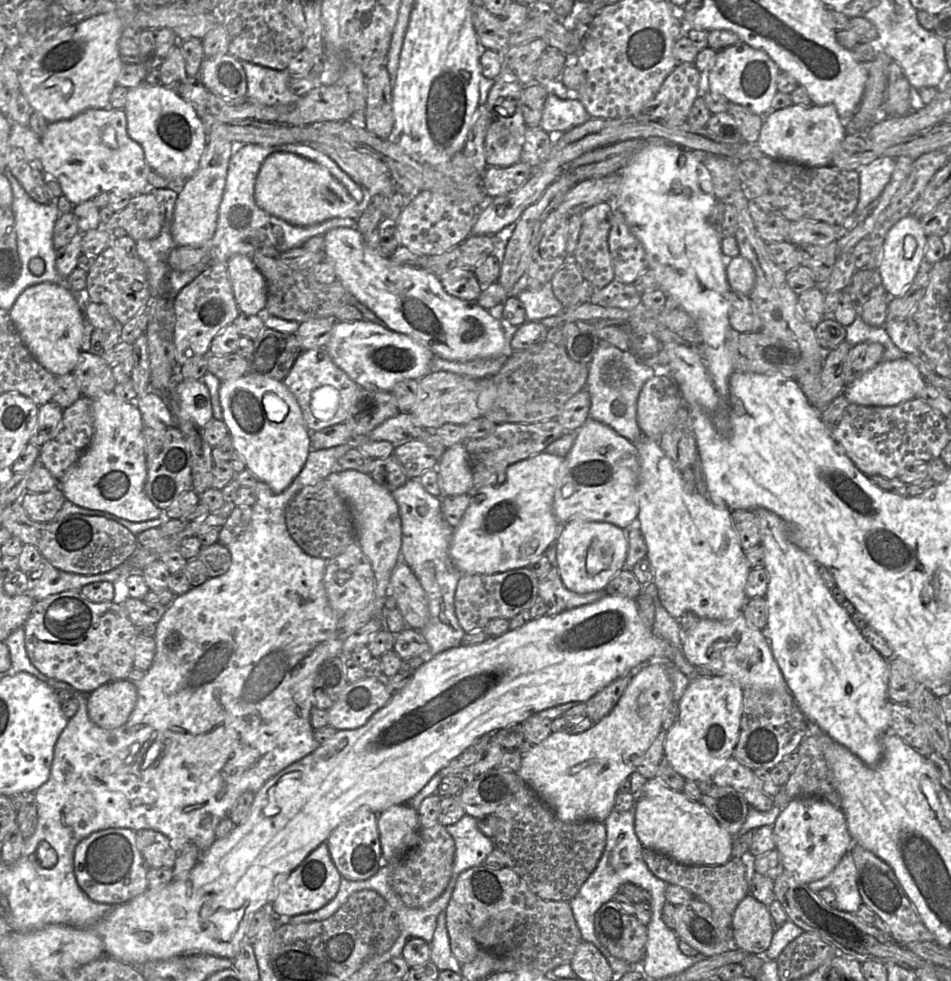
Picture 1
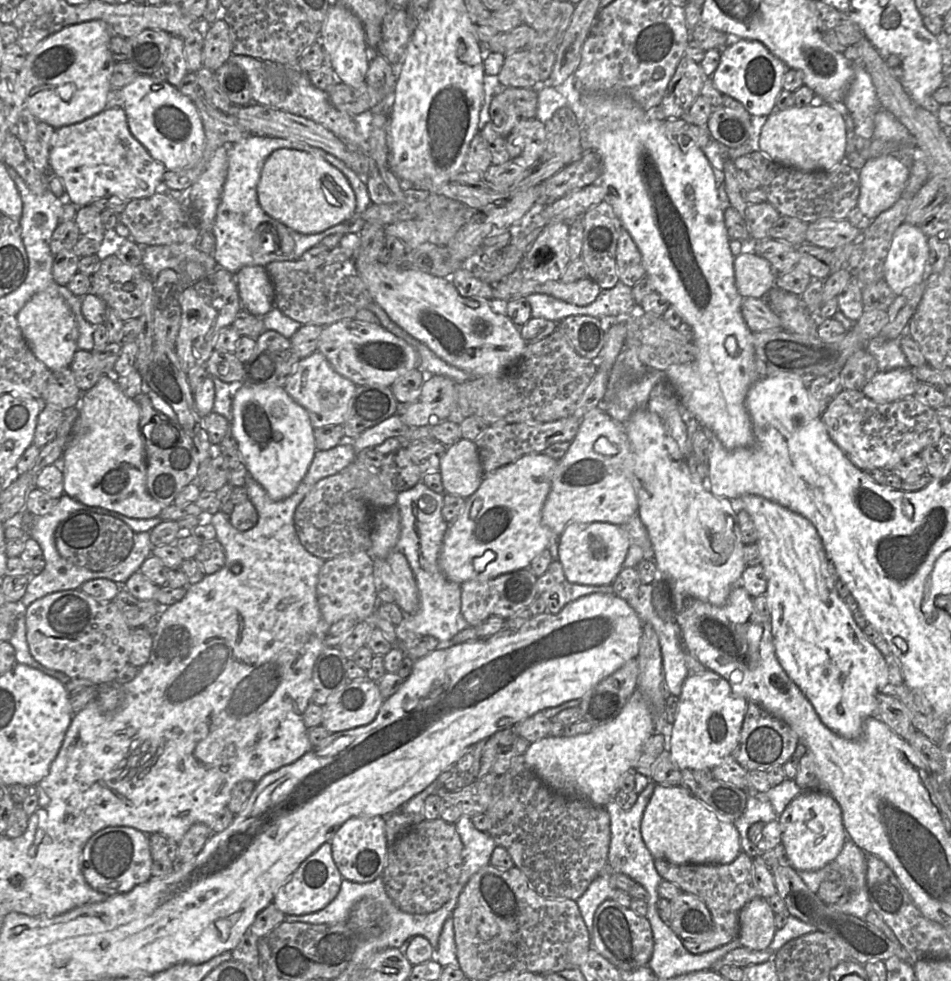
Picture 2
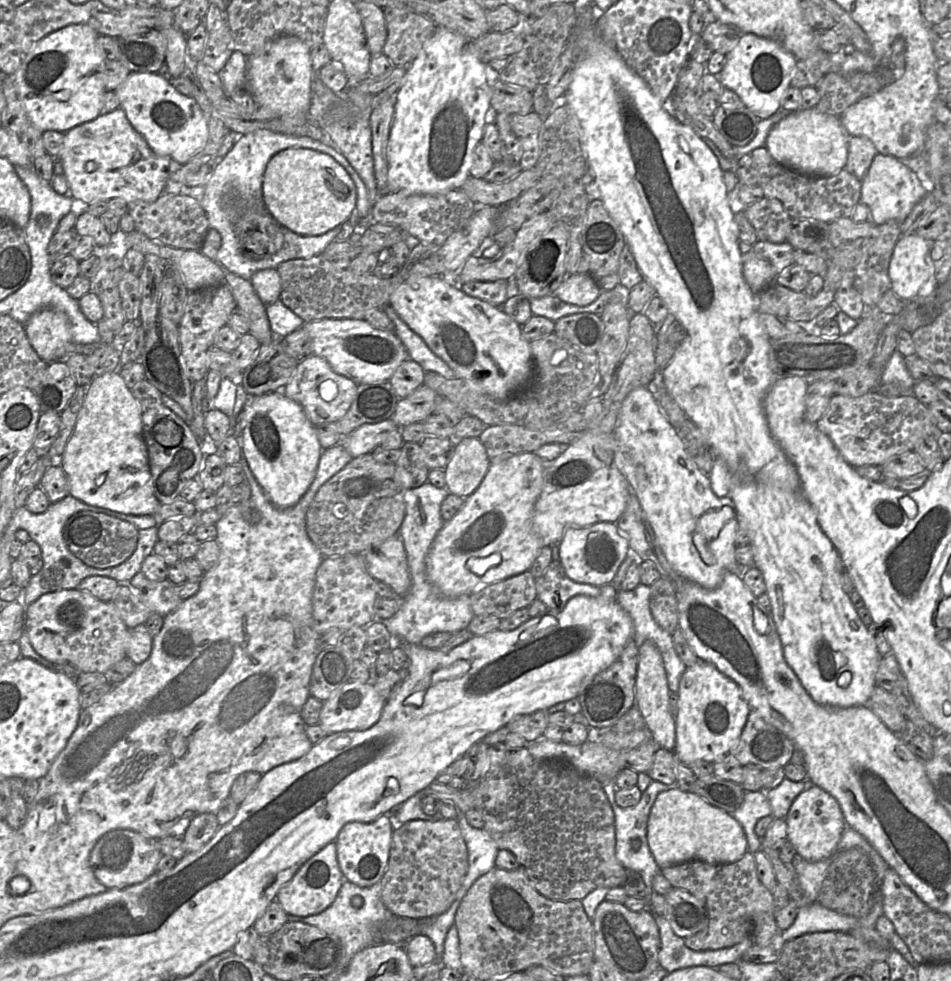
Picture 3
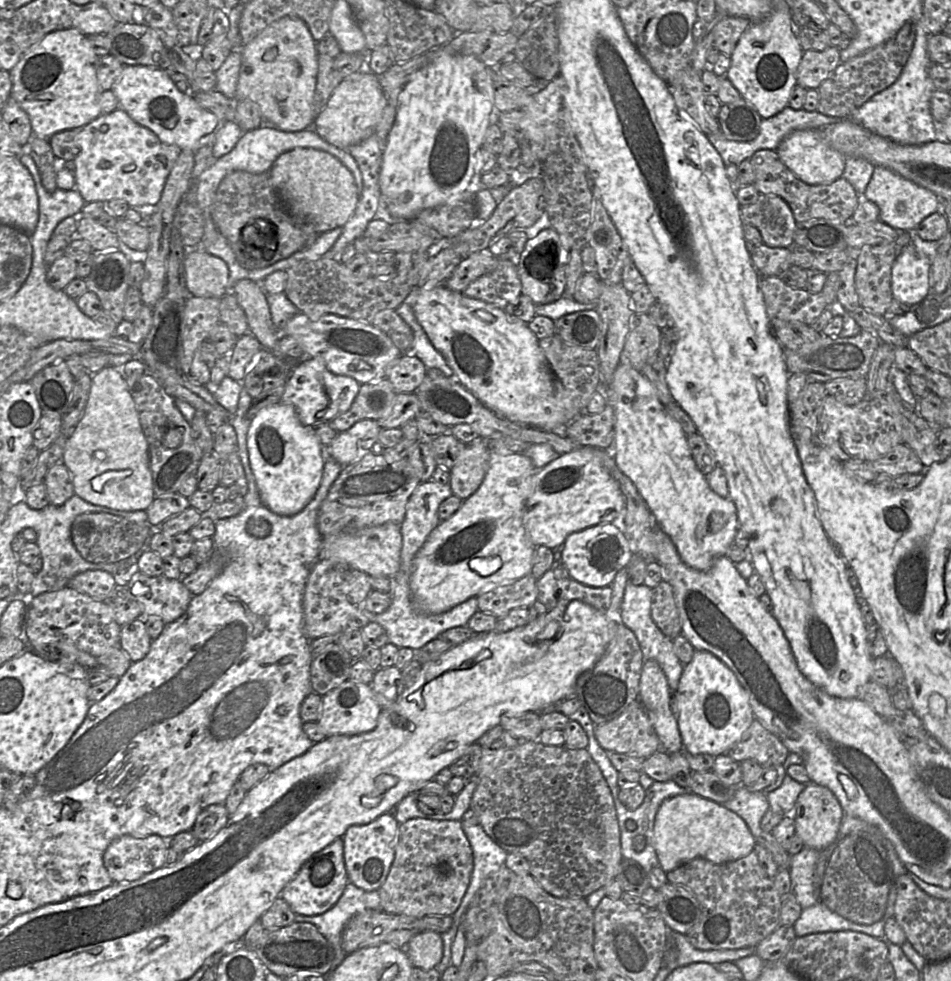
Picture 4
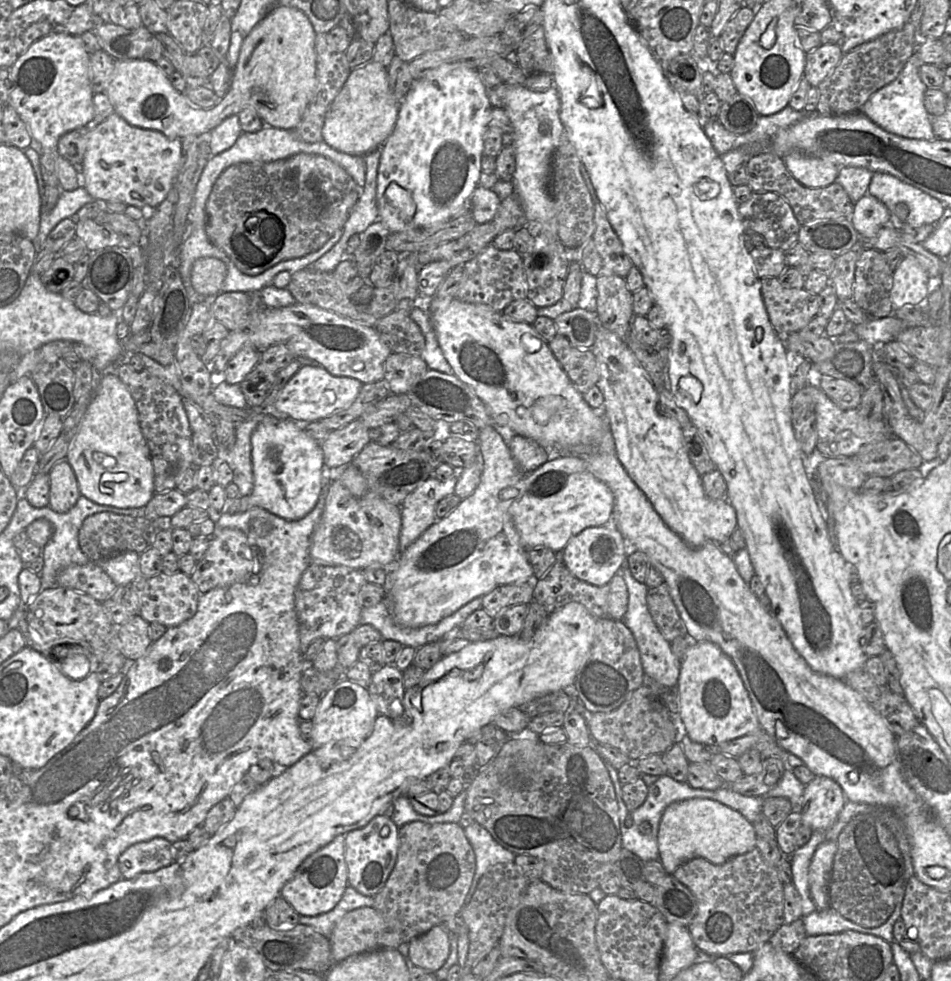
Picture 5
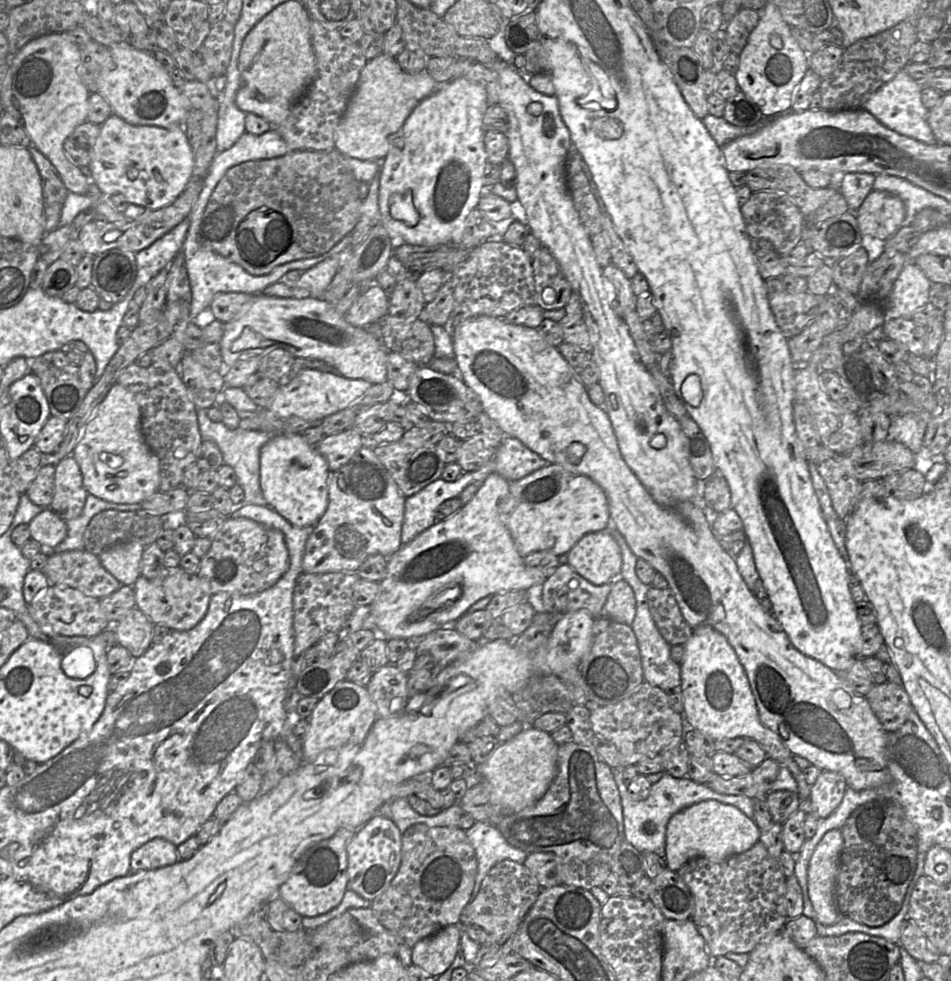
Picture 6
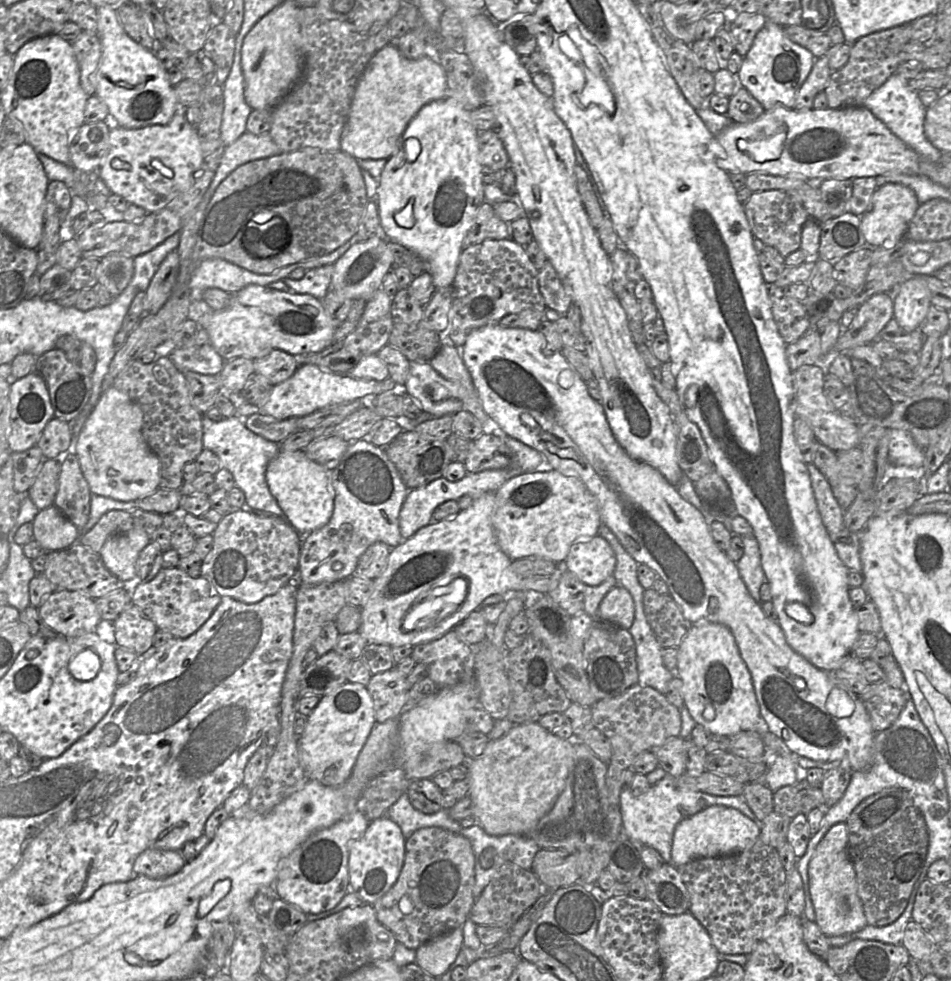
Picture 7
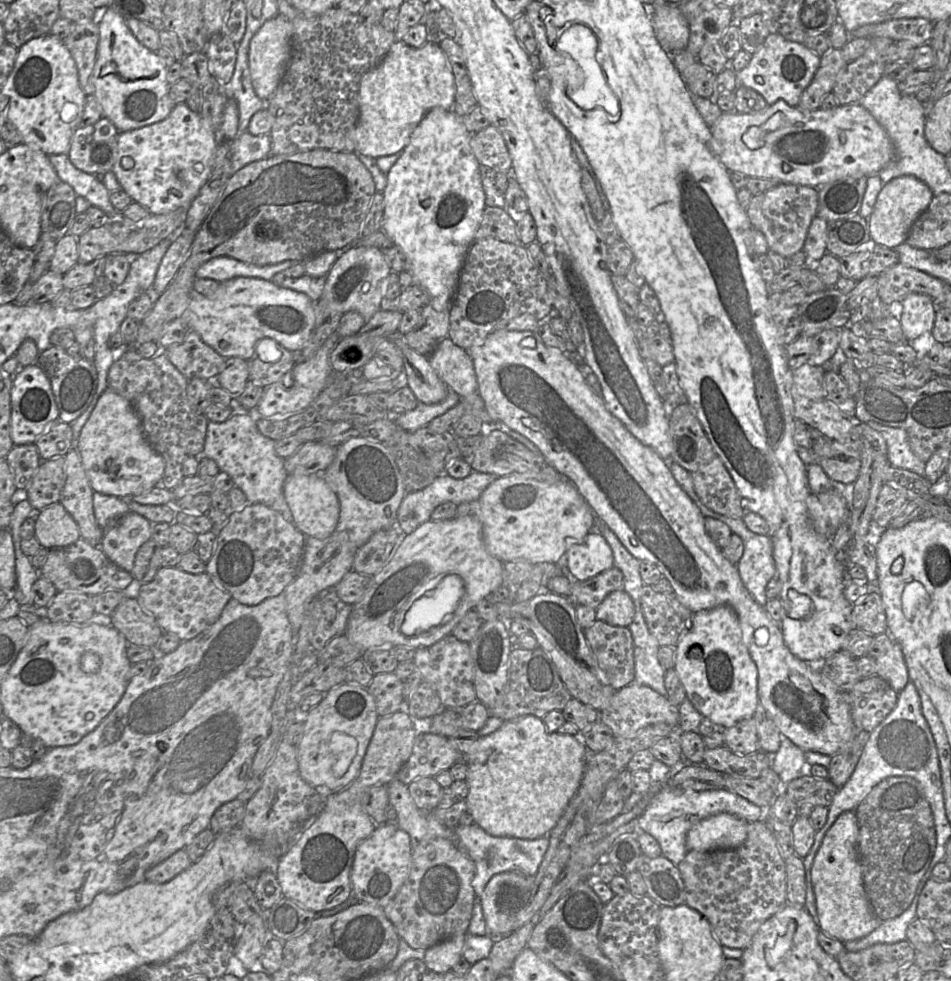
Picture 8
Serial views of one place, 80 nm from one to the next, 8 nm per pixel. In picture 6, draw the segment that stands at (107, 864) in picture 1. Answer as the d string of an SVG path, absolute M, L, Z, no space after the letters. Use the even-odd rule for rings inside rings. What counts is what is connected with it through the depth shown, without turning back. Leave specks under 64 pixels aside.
M153 838L131 853L130 873L155 870L179 861L177 846L163 838Z

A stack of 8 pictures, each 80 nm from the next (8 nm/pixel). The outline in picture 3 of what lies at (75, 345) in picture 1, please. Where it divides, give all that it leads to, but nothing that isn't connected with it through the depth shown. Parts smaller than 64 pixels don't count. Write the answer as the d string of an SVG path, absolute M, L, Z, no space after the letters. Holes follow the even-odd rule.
M43 308L24 324L27 338L37 355L46 363L65 360L66 346L73 342L67 315L56 308Z

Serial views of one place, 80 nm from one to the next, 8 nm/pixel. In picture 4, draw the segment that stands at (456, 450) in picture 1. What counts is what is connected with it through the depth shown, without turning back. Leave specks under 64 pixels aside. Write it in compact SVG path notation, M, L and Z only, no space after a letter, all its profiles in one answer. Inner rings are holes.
M481 437L466 444L450 469L449 485L461 500L470 497L481 485L489 466L488 442Z

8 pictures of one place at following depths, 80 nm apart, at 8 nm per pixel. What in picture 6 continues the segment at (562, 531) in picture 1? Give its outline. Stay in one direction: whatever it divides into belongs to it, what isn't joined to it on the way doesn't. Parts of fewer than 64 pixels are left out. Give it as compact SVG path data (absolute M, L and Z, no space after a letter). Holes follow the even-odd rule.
M607 531L590 532L570 549L565 563L591 584L601 586L620 577L621 549Z

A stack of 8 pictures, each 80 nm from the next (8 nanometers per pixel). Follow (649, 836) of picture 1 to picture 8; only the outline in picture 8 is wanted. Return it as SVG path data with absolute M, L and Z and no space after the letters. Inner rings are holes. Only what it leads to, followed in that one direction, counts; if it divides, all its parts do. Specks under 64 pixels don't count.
M730 813L709 816L695 824L686 835L687 851L729 850L746 840L748 822Z

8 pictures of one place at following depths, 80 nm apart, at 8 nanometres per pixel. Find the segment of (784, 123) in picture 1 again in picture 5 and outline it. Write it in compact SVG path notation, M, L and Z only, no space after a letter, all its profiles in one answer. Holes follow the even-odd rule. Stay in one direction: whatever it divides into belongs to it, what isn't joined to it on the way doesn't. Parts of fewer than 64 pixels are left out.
M791 152L783 158L788 171L803 186L822 188L834 183L839 167L821 158Z

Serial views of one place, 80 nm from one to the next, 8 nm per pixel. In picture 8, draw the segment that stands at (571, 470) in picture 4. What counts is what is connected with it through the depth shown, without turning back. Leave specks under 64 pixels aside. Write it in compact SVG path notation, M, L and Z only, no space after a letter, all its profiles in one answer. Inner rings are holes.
M527 475L497 477L474 505L482 524L487 551L502 561L526 560L533 565L556 564L572 543L586 537L595 527L597 517L568 480L546 482Z

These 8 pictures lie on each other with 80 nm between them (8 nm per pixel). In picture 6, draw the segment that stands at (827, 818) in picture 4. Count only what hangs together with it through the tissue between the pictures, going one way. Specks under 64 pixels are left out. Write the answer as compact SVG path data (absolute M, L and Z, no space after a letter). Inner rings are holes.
M822 771L811 786L810 812L820 819L828 817L841 803L847 789L845 778L832 771Z

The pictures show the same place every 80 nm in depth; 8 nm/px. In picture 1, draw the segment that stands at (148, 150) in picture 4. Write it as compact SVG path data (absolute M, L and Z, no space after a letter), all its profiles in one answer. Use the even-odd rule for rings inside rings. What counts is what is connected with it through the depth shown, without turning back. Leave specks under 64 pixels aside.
M107 107L104 109L87 109L67 120L51 122L41 136L43 153L39 167L50 178L54 178L61 186L63 196L76 206L92 200L101 193L113 191L127 193L130 196L147 192L147 177L152 171L145 160L140 144L132 140L127 133L127 122L124 109Z

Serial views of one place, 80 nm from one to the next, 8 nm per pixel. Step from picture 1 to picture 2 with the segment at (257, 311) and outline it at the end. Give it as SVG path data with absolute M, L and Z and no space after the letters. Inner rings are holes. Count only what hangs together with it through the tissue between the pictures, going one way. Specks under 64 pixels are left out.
M245 266L235 274L242 309L263 317L274 306L274 286L263 266Z

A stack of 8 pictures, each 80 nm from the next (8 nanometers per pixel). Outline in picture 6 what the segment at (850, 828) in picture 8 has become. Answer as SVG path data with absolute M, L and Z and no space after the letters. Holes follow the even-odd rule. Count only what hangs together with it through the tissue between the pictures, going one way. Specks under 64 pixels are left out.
M840 829L826 832L808 865L808 895L816 913L815 922L830 926L841 918L835 901L835 884L843 836Z

